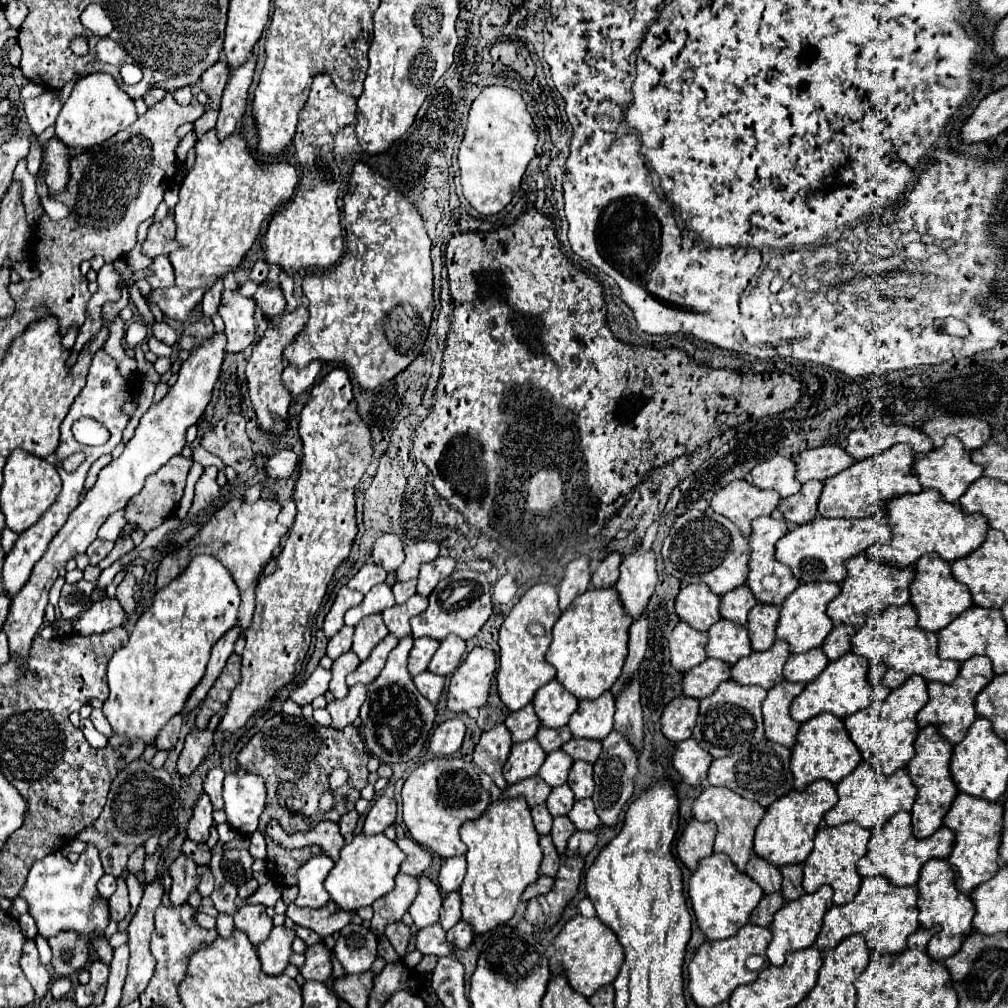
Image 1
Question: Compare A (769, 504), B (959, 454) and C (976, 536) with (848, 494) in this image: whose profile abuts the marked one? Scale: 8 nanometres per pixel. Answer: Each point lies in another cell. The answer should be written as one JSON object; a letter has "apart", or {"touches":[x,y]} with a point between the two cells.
{"A":"apart","B":{"touches":[914,474]},"C":{"touches":[900,496]}}

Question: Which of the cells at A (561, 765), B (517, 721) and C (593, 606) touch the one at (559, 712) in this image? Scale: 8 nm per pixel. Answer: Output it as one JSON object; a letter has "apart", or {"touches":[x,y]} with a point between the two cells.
{"A":"apart","B":{"touches":[536,713]},"C":{"touches":[566,688]}}

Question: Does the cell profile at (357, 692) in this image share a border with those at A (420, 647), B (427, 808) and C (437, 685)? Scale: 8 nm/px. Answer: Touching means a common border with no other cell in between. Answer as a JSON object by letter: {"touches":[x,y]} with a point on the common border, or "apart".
{"A":"apart","B":"apart","C":"apart"}

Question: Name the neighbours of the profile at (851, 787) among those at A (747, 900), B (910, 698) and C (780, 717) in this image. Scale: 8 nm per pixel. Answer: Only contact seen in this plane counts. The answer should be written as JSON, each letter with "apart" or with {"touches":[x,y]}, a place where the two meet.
{"A":"apart","B":{"touches":[881,770]},"C":"apart"}

